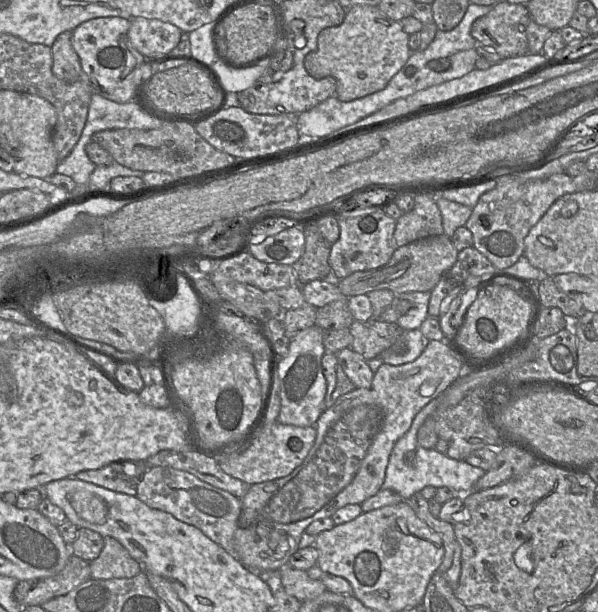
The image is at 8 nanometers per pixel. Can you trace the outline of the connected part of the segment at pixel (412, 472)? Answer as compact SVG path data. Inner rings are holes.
M446 390L416 414L409 430L395 443L387 465L382 489L394 490L404 500L408 500L413 494L420 492L426 486L448 487L453 489L455 494L465 496L474 489L476 482L485 474L483 469L472 466L465 460L452 459L435 448L426 449L418 444L417 432L420 426L436 410L445 397L445 392Z

